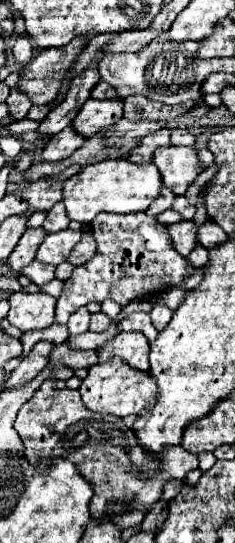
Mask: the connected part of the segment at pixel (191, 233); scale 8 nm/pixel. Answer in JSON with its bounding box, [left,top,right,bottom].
[169,221,197,257]

